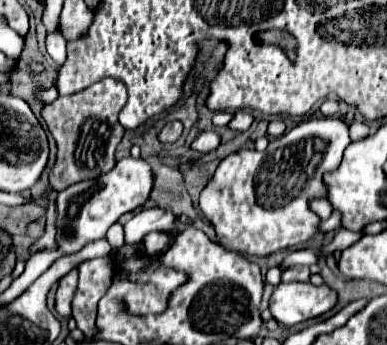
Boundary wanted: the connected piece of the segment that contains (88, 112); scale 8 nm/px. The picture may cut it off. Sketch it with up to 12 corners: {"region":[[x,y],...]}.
{"region":[[104,78],[42,108],[56,192],[116,164],[128,94]]}

